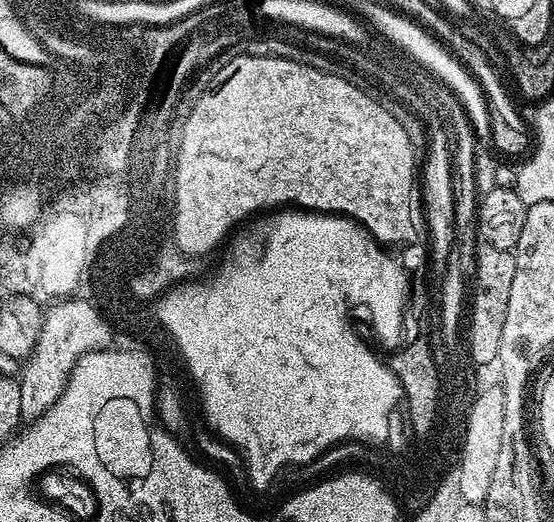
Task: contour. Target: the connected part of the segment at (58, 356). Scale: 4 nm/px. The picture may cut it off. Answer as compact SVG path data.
M61 300L51 307L45 312L36 345L19 378L21 415L28 423L39 419L59 399L80 356L106 347L105 329L98 327L96 310L86 300Z

